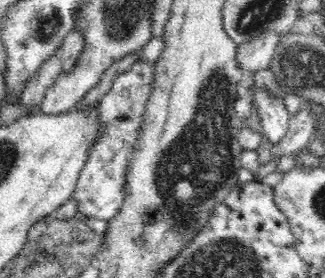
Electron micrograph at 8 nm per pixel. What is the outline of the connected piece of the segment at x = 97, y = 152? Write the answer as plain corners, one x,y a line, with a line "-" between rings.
152,60
138,61
126,72
119,74
108,93
97,104
98,120
104,126
104,132
87,154
88,160
78,175
73,194
78,201
78,213
83,218
112,220
124,204
126,174
136,154
141,127
145,124
146,104
152,94
152,82
156,76
155,64

